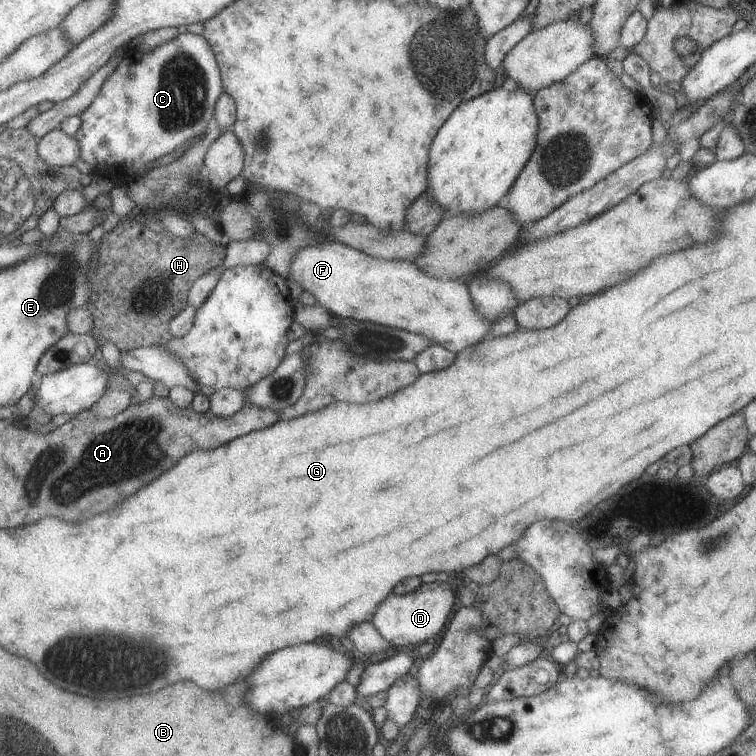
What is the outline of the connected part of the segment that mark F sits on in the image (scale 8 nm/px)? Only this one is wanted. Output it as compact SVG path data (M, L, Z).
M333 239L299 250L288 275L340 320L365 321L427 336L435 345L459 352L486 338L492 322L479 316L467 285L433 278L407 260L377 259Z

